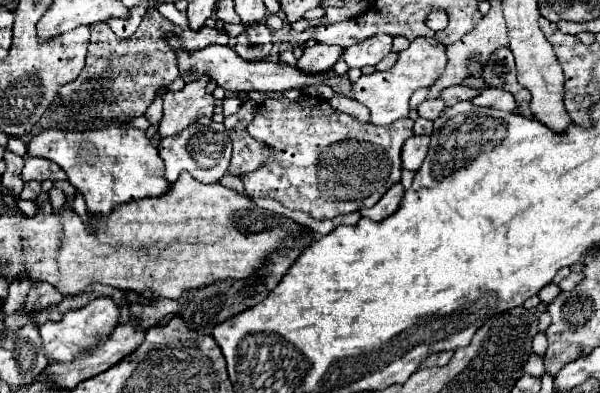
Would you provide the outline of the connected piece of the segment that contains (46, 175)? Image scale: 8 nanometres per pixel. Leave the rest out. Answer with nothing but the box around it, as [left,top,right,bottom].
[20,157,66,181]

